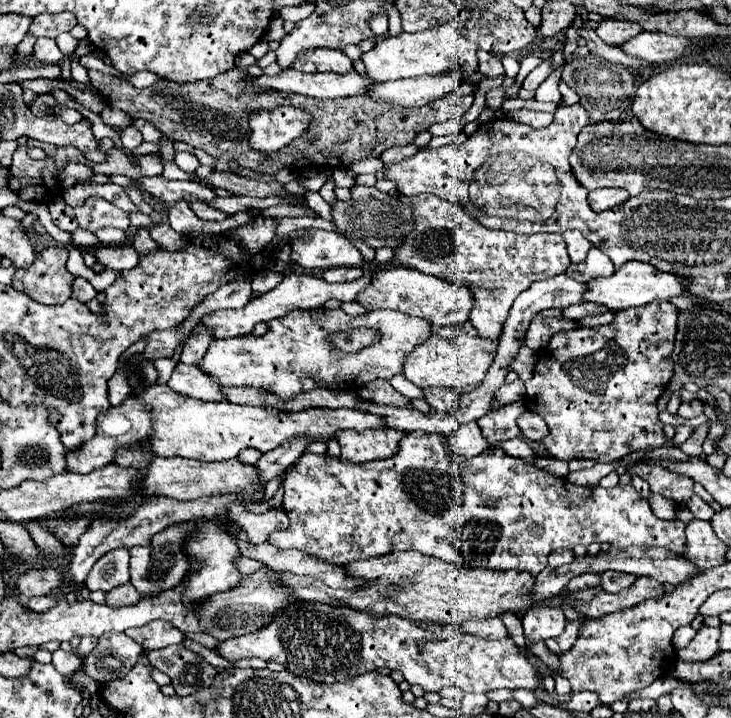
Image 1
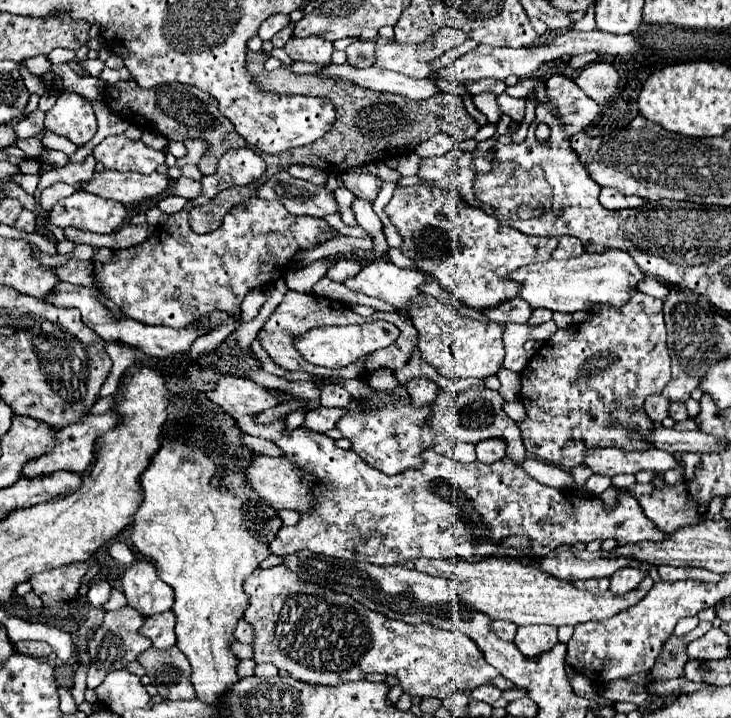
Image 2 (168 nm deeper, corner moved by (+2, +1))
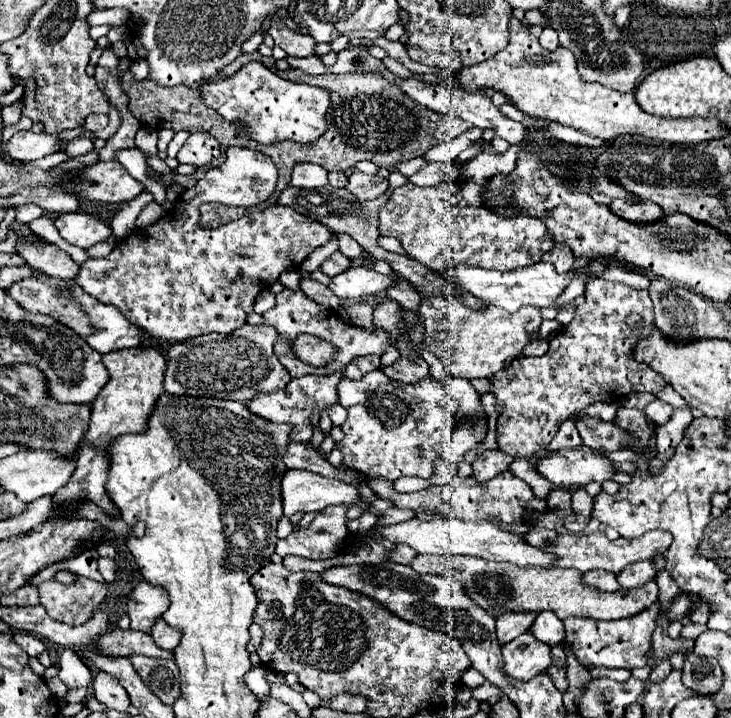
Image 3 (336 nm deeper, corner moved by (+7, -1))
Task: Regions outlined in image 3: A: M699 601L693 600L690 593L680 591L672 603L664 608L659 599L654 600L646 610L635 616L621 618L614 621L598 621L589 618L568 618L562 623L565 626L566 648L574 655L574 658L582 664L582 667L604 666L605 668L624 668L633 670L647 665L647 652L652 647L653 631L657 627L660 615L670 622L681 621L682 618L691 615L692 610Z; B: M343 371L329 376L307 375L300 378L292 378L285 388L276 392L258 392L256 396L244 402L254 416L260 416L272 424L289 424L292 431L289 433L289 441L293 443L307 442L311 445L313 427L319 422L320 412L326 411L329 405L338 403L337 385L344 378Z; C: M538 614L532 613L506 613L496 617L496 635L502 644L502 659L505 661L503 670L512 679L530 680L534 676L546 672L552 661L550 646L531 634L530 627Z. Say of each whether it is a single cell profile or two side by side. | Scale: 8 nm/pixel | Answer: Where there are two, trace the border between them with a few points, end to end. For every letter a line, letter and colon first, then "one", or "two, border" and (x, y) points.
A: one
B: one
C: two, border (529, 629), (522, 631), (502, 645)

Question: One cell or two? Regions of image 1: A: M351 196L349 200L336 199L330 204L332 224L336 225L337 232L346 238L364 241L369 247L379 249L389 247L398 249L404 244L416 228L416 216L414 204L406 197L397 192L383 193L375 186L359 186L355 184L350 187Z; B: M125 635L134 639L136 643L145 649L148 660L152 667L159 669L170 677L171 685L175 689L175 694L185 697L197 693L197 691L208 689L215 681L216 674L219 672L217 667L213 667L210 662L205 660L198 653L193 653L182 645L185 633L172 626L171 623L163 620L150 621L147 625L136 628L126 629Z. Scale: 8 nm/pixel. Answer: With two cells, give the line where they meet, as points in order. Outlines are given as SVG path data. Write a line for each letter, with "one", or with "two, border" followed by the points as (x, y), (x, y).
A: one
B: two, border (180, 642), (168, 644), (147, 652)

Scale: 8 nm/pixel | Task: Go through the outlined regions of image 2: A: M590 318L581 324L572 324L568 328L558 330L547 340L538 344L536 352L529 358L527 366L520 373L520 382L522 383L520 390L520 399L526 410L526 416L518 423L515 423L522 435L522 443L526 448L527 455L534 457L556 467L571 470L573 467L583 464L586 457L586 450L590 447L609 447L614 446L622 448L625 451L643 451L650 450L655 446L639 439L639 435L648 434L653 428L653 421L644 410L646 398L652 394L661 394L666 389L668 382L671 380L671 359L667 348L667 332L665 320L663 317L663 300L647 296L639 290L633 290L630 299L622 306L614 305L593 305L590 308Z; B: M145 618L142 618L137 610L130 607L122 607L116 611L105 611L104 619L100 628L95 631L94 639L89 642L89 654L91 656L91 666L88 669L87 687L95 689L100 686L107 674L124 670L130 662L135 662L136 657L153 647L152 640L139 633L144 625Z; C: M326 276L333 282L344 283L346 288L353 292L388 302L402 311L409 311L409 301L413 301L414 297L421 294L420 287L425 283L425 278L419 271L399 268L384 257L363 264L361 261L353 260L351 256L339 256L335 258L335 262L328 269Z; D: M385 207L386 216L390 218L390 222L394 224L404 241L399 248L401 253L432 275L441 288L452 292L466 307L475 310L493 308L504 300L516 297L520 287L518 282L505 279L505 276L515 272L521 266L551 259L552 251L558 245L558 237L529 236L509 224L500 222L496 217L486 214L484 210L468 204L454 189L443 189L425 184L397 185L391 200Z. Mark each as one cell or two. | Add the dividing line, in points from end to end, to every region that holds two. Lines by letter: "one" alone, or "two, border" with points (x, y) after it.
A: one
B: one
C: two, border (363, 264), (356, 273), (347, 277), (342, 282)
D: one

